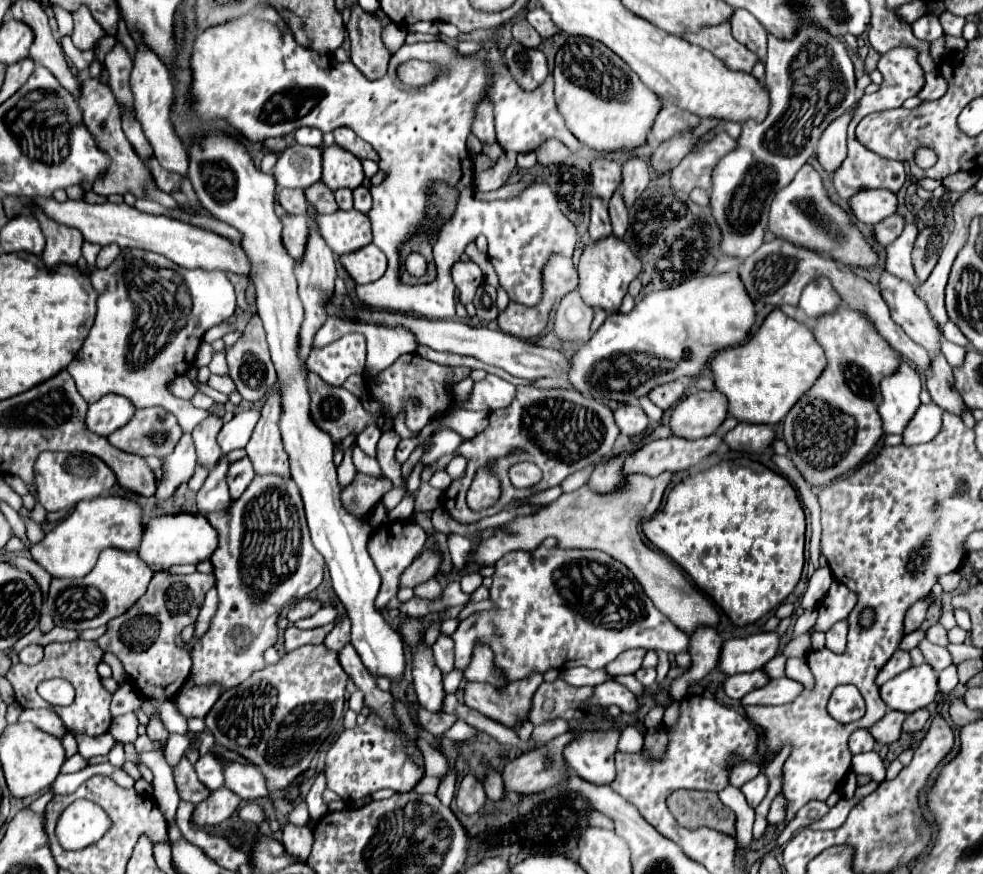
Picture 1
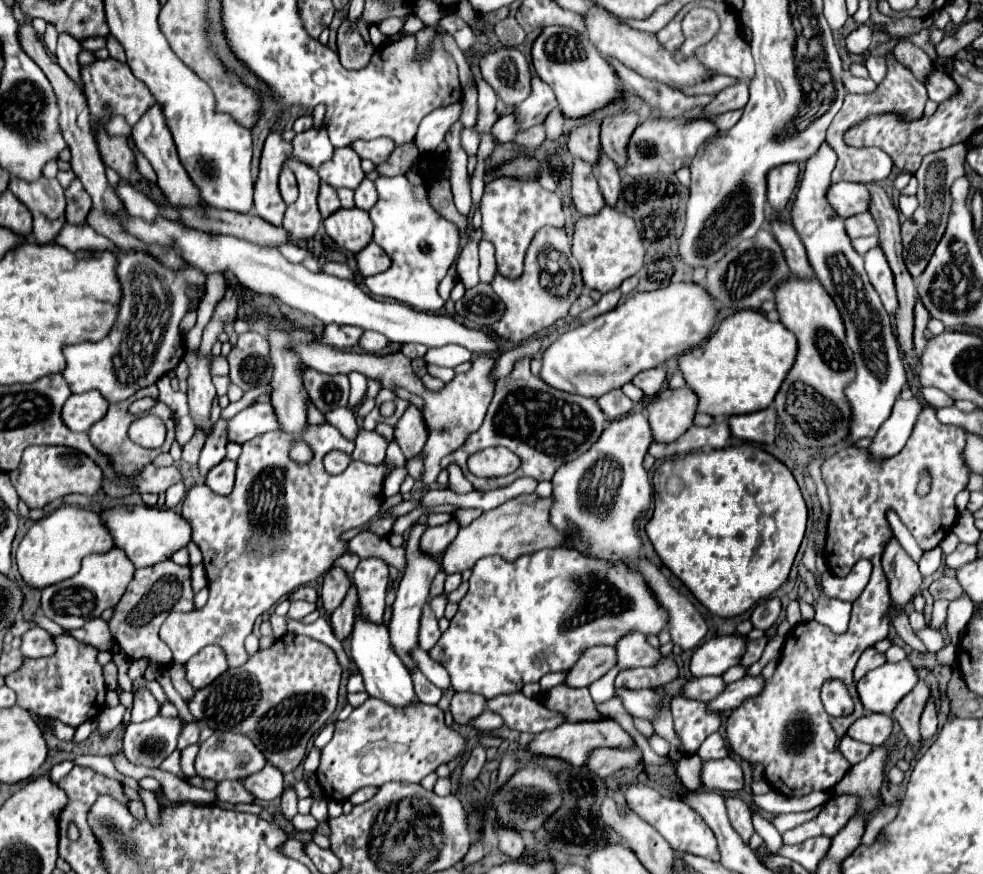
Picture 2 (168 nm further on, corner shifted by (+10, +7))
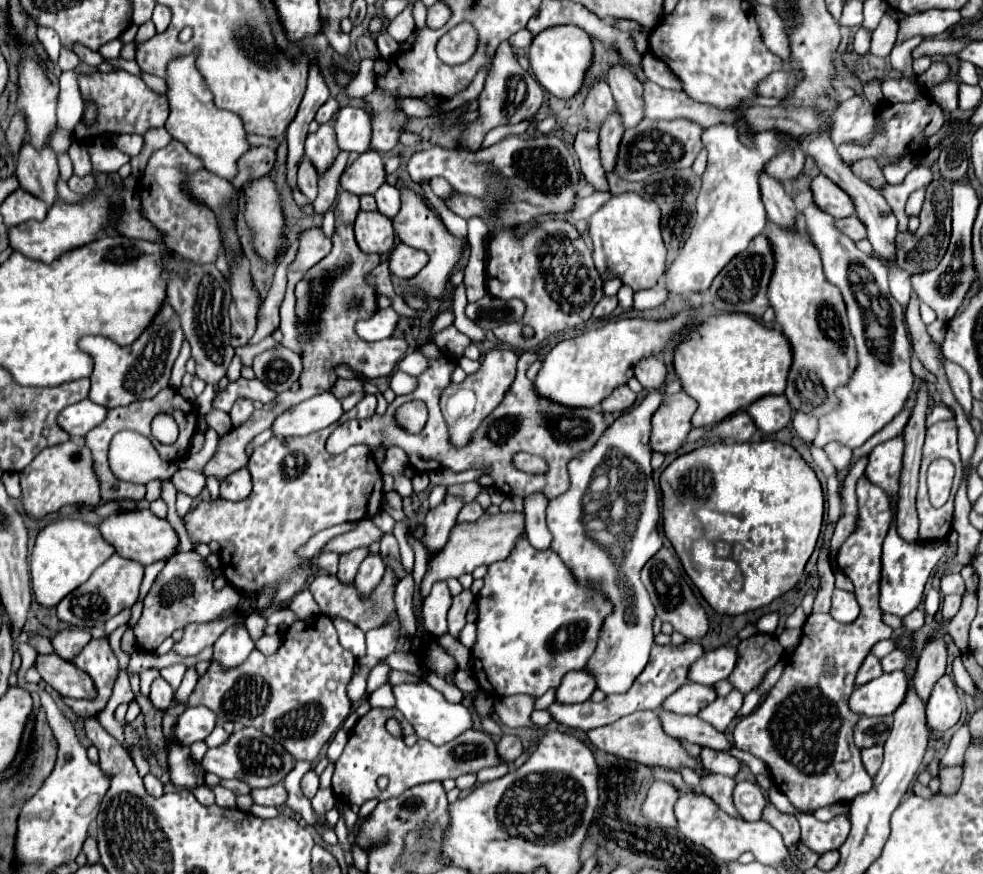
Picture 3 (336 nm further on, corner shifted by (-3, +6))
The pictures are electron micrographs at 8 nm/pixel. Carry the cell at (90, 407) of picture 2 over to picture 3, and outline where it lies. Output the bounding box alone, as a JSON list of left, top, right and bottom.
[58,399,108,437]

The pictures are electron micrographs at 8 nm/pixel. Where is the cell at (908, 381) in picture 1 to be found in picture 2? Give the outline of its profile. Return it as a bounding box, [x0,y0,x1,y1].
[791,142,907,442]

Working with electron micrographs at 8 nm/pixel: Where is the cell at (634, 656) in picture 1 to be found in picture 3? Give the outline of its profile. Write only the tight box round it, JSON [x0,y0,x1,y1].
[556,671,596,705]

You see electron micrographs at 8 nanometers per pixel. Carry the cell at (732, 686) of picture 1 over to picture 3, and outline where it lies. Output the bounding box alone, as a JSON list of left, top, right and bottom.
[662,683,716,715]

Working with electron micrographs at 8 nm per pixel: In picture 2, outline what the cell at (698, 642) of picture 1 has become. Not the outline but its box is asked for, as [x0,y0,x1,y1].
[637,558,707,650]

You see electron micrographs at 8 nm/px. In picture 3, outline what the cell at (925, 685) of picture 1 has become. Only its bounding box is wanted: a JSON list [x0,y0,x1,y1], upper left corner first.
[848,671,908,717]

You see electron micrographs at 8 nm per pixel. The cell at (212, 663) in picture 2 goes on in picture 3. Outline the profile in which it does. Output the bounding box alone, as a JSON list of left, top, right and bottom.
[214,629,254,667]

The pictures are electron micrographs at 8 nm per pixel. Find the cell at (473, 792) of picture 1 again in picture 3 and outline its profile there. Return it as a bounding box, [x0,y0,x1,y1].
[498,735,524,761]

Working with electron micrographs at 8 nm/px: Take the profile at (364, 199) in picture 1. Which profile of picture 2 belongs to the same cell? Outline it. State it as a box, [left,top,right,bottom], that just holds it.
[355,178,377,210]

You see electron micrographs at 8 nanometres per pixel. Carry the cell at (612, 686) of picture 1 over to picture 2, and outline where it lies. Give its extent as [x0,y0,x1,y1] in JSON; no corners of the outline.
[617,688,657,720]

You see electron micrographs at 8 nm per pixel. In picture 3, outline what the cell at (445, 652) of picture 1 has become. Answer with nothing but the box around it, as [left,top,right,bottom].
[424,581,452,637]

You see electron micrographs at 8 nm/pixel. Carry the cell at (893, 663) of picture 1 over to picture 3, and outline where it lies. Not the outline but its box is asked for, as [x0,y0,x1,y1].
[856,655,882,687]

